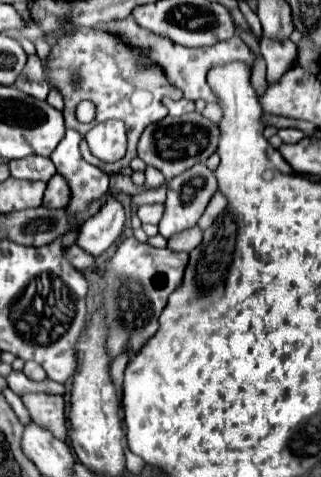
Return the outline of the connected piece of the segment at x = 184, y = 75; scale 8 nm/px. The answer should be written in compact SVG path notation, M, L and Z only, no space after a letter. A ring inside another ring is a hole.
M129 16L125 20L115 20L115 22L107 22L103 26L105 30L113 32L113 34L119 34L129 46L137 46L143 50L143 54L153 62L153 64L159 64L167 78L171 80L173 86L177 86L179 90L183 90L183 98L187 100L199 100L203 98L205 102L215 102L215 96L213 92L209 90L207 86L207 70L215 64L227 64L231 60L245 60L245 62L251 62L253 64L253 54L249 52L249 48L243 44L243 40L239 36L233 36L225 42L219 42L219 44L213 44L209 48L187 48L187 46L179 46L179 44L173 44L169 38L163 38L163 36L157 36L141 26L135 24L135 20Z

